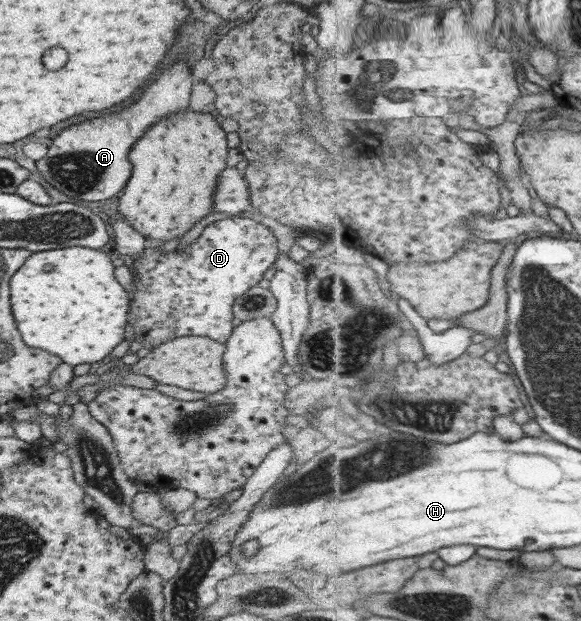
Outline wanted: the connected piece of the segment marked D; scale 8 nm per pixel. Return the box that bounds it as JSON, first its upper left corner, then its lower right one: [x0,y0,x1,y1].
[126,215,279,348]

